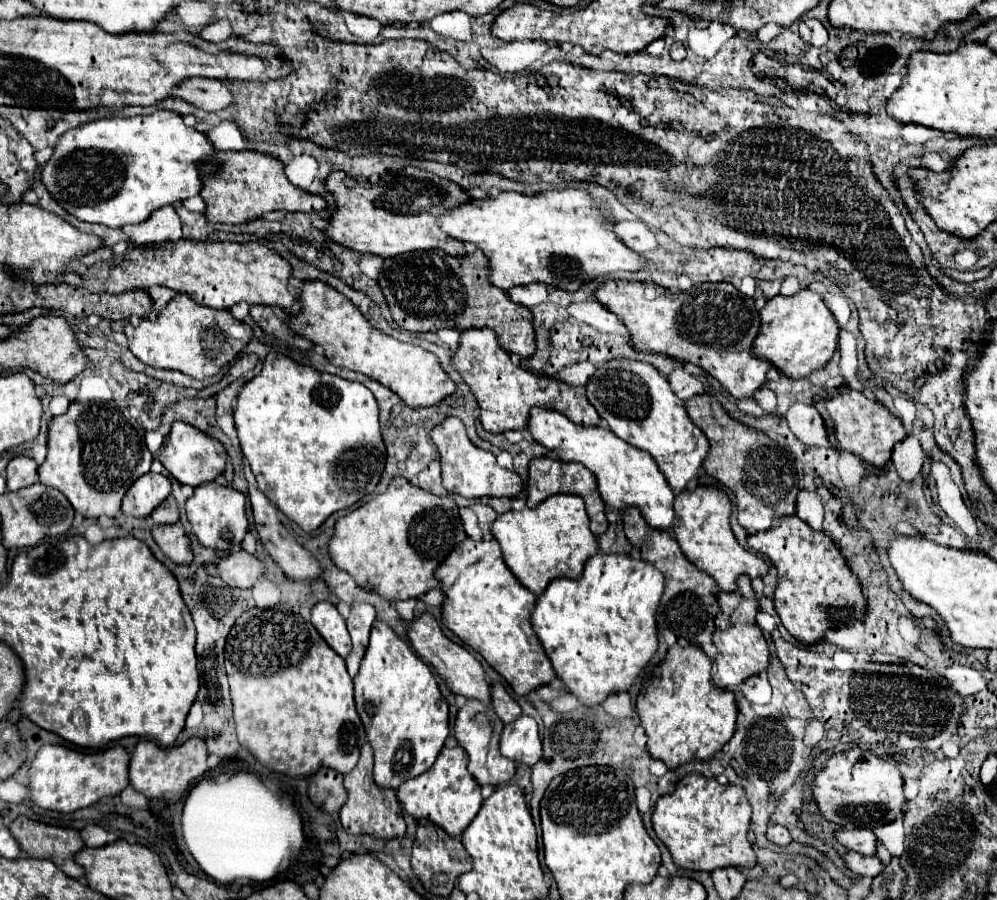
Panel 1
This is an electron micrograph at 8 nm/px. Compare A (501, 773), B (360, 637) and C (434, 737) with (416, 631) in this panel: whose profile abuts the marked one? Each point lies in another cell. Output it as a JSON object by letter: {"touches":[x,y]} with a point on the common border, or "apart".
{"A":{"touches":[480,702]},"B":"apart","C":{"touches":[418,654]}}

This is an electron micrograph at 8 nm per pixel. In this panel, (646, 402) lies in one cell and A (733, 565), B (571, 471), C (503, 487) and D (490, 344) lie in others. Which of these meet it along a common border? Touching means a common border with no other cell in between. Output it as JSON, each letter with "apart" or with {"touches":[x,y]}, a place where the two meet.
{"A":{"touches":[682,491]},"B":"apart","C":"apart","D":{"touches":[590,402]}}

